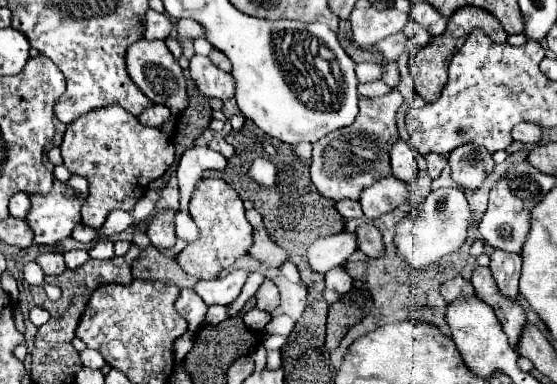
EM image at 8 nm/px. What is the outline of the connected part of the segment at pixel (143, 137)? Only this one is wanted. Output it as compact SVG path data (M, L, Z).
M121 106L99 108L73 120L65 130L61 154L65 166L89 182L89 196L85 206L81 206L81 218L91 228L101 228L111 210L133 210L135 202L147 192L149 182L163 176L175 160L171 139L159 128L141 126Z

